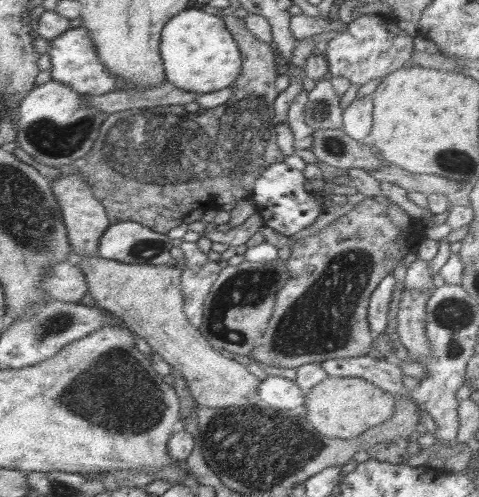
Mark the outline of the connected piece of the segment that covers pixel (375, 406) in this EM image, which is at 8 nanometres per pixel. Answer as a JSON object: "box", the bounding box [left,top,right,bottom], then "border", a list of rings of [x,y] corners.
{"box":[301,377,394,439],"border":[[[328,377],[312,386],[301,413],[330,438],[352,439],[394,416],[394,395],[363,378]]]}

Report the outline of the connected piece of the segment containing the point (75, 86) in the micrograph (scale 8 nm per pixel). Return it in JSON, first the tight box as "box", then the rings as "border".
{"box":[50,24,122,95],"border":[[[74,24],[66,32],[56,36],[51,41],[50,62],[52,63],[50,76],[51,80],[56,82],[64,82],[64,86],[70,86],[72,90],[76,90],[82,95],[101,95],[122,90],[122,80],[114,78],[100,62],[96,48],[92,44],[92,38],[88,34],[88,30],[81,25]]]}

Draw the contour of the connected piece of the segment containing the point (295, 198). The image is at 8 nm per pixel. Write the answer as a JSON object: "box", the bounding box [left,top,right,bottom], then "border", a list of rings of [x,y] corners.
{"box":[251,162,324,238],"border":[[[284,162],[272,164],[264,170],[264,173],[254,184],[251,198],[254,201],[256,213],[260,214],[265,226],[270,226],[270,228],[289,238],[303,228],[314,225],[324,209],[304,189],[304,184],[303,172],[294,170]]]}

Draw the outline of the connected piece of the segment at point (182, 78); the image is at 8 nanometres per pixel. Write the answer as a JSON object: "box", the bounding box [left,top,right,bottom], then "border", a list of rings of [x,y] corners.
{"box":[160,9,241,95],"border":[[[202,9],[182,10],[170,18],[161,36],[160,56],[165,76],[180,90],[198,95],[222,90],[232,86],[241,73],[241,52],[223,17],[208,14]]]}

